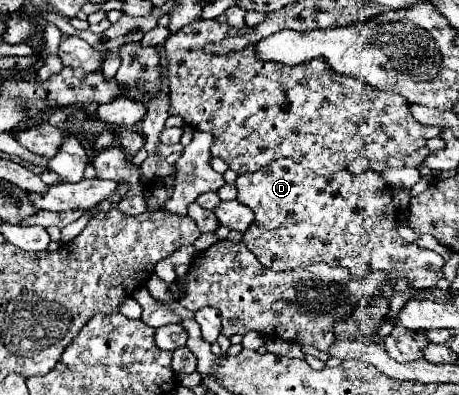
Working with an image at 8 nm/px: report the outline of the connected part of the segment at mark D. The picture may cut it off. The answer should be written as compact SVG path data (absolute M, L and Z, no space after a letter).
M279 158L269 162L265 168L253 174L241 174L235 182L237 202L249 206L255 214L253 224L243 234L245 246L257 256L257 260L271 270L289 270L297 266L309 266L315 262L325 262L329 266L351 268L355 276L365 276L373 270L387 270L391 274L407 272L417 274L415 280L409 280L417 288L433 288L443 278L443 256L433 250L423 250L415 244L405 242L399 232L399 208L393 202L393 190L375 170L365 170L363 174L353 174L341 170L333 176L319 176L309 168L293 162L291 158Z

